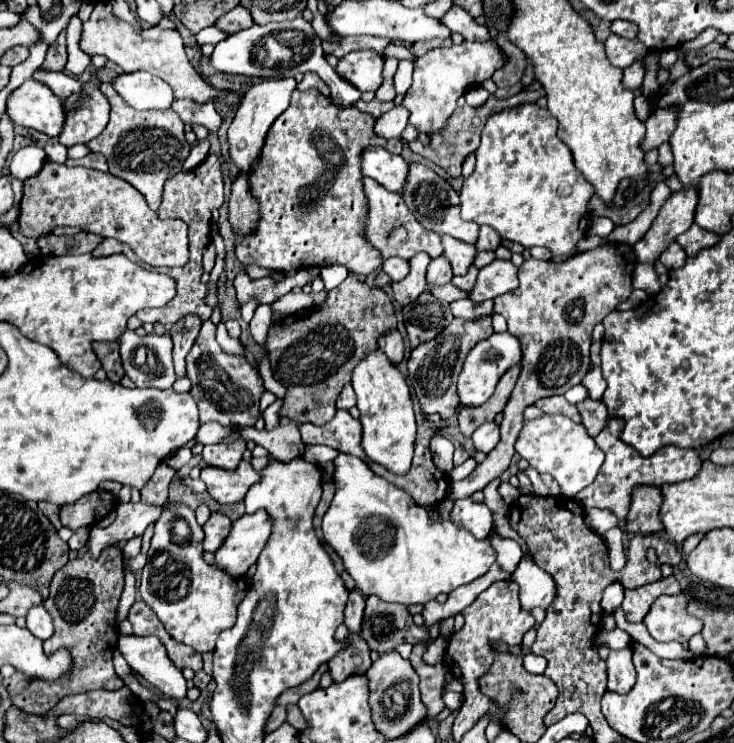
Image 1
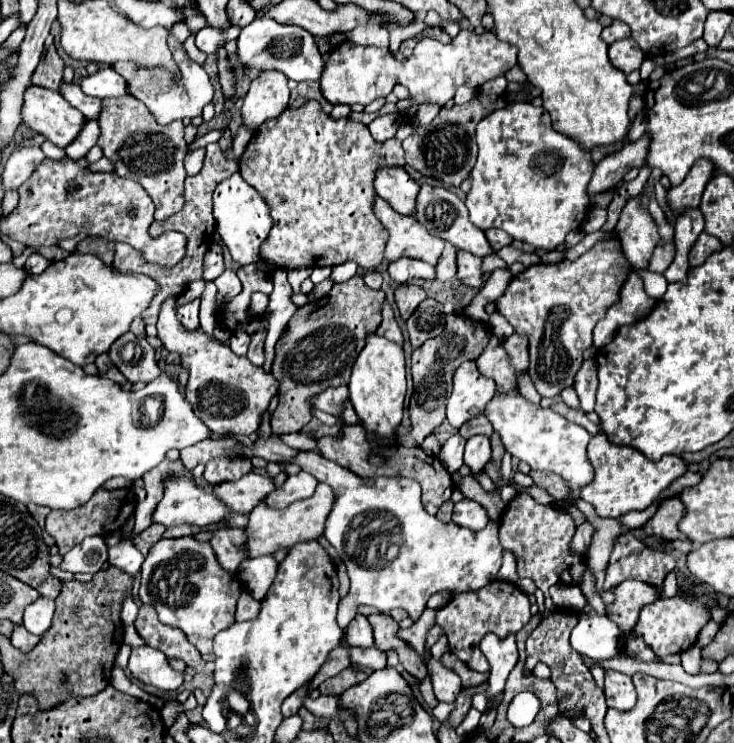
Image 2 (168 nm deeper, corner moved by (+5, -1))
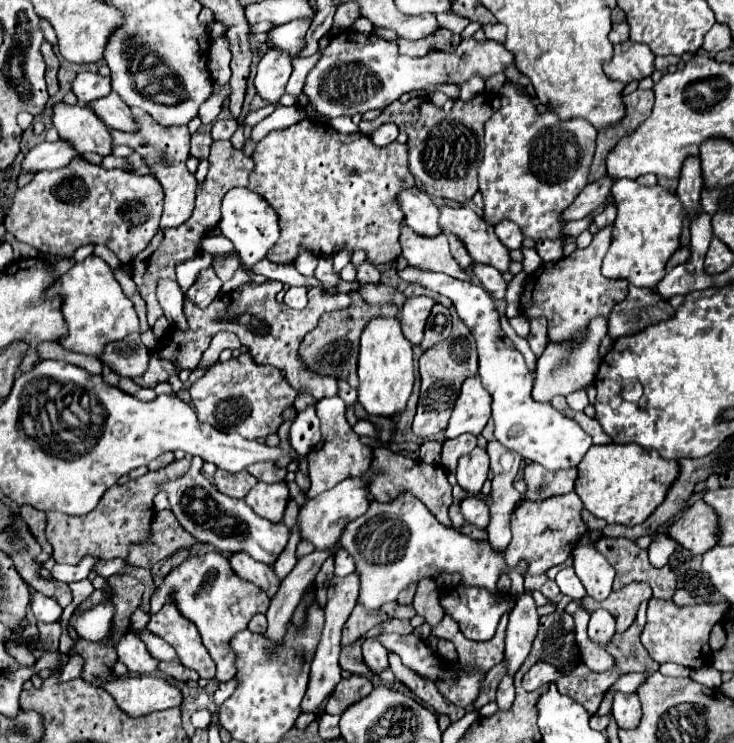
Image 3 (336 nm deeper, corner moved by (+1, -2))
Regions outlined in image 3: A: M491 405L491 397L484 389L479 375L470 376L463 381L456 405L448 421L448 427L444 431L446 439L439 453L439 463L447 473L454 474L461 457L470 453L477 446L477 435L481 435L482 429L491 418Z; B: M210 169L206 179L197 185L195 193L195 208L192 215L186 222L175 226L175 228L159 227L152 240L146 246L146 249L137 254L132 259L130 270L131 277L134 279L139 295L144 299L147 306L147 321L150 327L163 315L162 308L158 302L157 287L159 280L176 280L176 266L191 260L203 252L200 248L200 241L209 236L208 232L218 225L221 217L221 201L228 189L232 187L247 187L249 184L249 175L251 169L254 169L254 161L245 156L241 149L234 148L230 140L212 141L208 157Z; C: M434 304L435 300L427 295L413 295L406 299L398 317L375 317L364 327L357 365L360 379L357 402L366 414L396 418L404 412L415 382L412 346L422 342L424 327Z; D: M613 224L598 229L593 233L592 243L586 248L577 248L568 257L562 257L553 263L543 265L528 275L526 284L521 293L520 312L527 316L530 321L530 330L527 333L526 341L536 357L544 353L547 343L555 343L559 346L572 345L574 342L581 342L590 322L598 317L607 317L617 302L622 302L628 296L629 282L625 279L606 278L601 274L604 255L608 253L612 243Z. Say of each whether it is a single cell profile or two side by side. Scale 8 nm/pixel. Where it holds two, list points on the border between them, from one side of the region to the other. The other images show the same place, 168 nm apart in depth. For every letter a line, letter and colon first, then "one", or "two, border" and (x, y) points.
A: two, border (476, 435), (464, 432), (446, 439)
B: one
C: two, border (398, 317), (401, 331), (412, 345)
D: two, border (529, 319), (542, 317), (546, 321), (547, 342)

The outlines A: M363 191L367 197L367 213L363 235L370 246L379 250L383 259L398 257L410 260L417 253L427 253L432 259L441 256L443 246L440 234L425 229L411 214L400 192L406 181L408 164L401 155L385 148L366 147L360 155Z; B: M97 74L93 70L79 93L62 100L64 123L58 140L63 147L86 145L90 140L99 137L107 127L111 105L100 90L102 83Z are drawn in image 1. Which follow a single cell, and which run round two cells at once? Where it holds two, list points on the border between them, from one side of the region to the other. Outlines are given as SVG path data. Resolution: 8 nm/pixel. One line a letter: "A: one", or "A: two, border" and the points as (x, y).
A: two, border (364, 176), (372, 177), (391, 191), (399, 193)
B: one

